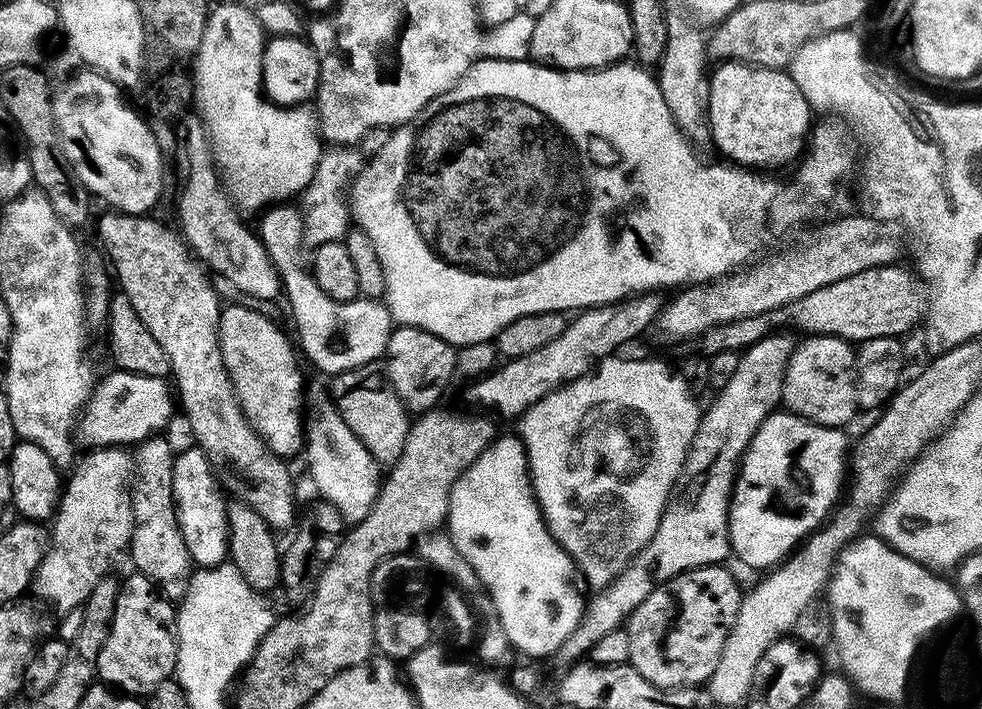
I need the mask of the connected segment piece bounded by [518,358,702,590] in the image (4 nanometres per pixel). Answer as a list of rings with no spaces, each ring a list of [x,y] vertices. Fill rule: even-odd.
[[[617,358],[603,359],[598,363],[595,368],[589,369],[588,372],[582,374],[581,377],[574,381],[570,381],[568,384],[562,385],[559,389],[552,393],[546,394],[540,401],[534,402],[532,406],[525,410],[524,414],[519,417],[518,435],[524,442],[524,452],[528,456],[528,470],[532,478],[532,493],[536,495],[536,501],[540,507],[540,513],[544,515],[544,525],[548,527],[548,533],[554,537],[566,550],[566,554],[572,559],[573,565],[578,569],[579,575],[584,576],[583,583],[589,584],[592,588],[597,590],[603,590],[608,584],[616,578],[617,575],[623,570],[620,564],[624,567],[627,566],[624,560],[631,563],[633,558],[639,554],[642,550],[640,544],[647,546],[644,540],[650,542],[654,537],[655,532],[652,528],[658,530],[660,519],[663,516],[664,508],[667,507],[668,501],[671,499],[673,489],[677,485],[677,481],[680,478],[680,474],[683,470],[684,463],[687,460],[687,451],[690,450],[690,444],[694,440],[695,431],[698,430],[700,417],[702,413],[701,406],[696,405],[693,389],[688,387],[688,383],[685,382],[683,375],[679,371],[671,372],[666,365],[660,360],[616,360]],[[625,410],[628,412],[640,412],[644,415],[649,426],[652,428],[652,441],[650,443],[650,451],[652,453],[648,456],[648,461],[645,462],[644,467],[641,467],[635,474],[640,477],[640,480],[636,478],[636,484],[631,484],[628,478],[618,479],[616,483],[612,484],[612,478],[604,476],[604,472],[596,472],[596,456],[600,453],[600,436],[601,431],[605,427],[606,421],[604,419],[607,416],[623,413]]]

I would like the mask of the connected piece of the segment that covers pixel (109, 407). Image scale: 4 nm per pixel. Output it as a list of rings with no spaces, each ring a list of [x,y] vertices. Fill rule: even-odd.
[[[120,369],[112,370],[103,379],[101,377],[75,425],[75,443],[91,449],[119,447],[139,444],[161,433],[172,416],[172,402],[174,406],[171,387],[165,383],[167,381],[161,377],[138,375]]]

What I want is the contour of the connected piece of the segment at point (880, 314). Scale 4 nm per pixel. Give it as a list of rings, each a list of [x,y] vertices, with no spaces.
[[[898,264],[872,266],[850,277],[814,290],[814,292],[810,292],[810,294],[806,294],[803,298],[792,301],[788,305],[709,328],[697,339],[696,344],[698,344],[699,350],[697,353],[711,358],[722,352],[740,352],[751,347],[770,333],[786,328],[786,325],[802,330],[801,333],[805,335],[838,336],[854,344],[870,338],[901,337],[902,334],[913,328],[919,316],[921,319],[924,312],[924,300],[915,275],[909,269],[906,271],[900,267],[901,265]]]

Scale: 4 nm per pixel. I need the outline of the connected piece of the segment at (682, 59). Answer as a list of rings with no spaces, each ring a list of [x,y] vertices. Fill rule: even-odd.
[[[684,16],[667,17],[668,37],[664,57],[658,65],[658,79],[662,98],[666,98],[666,106],[670,106],[676,129],[693,145],[701,146],[704,143],[707,145],[712,138],[712,131],[708,129],[710,83],[706,82],[710,61],[706,51],[705,33],[700,33],[701,25],[695,19]]]

